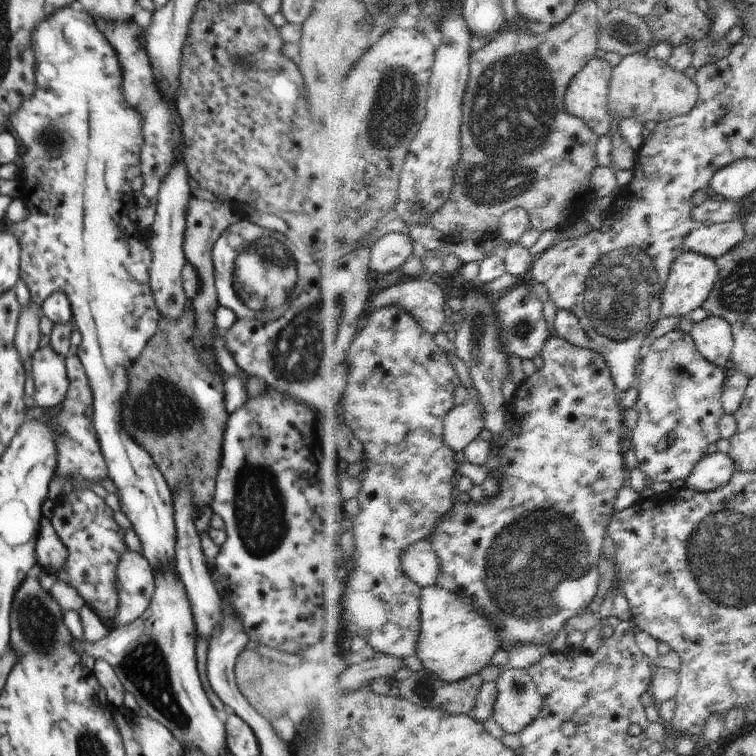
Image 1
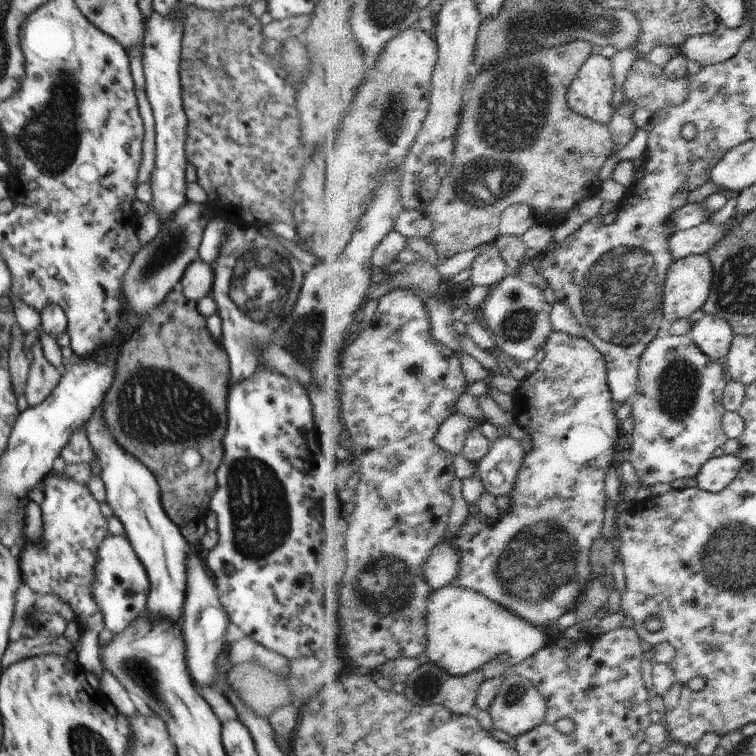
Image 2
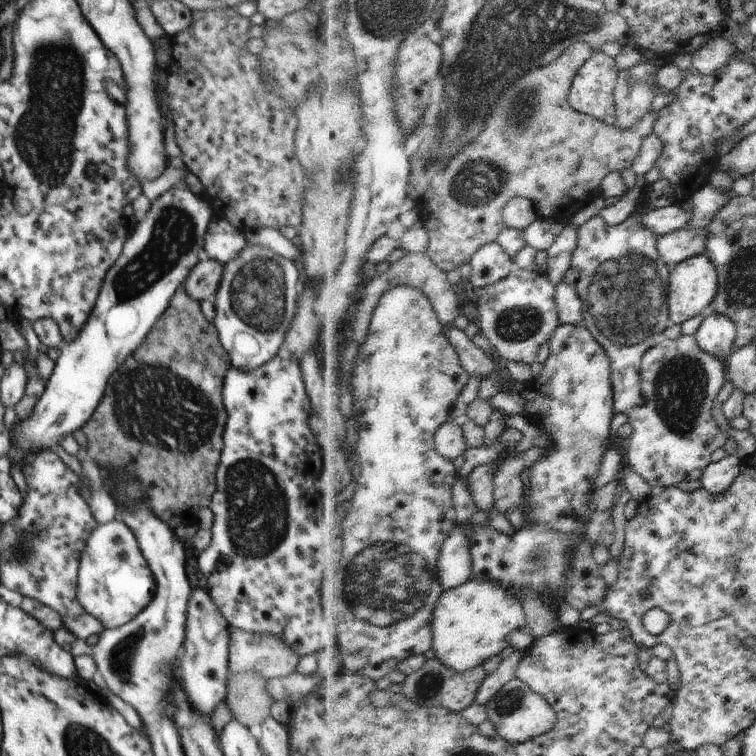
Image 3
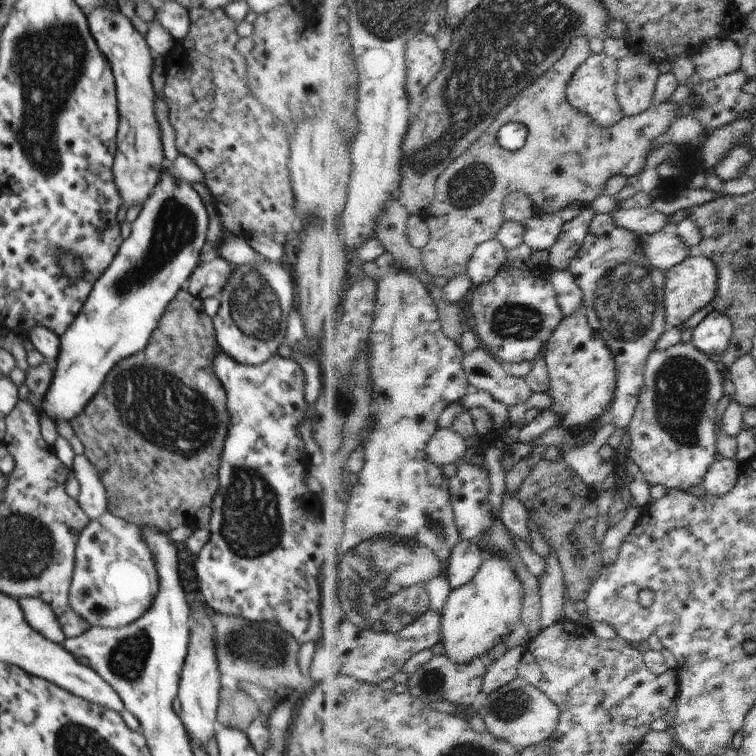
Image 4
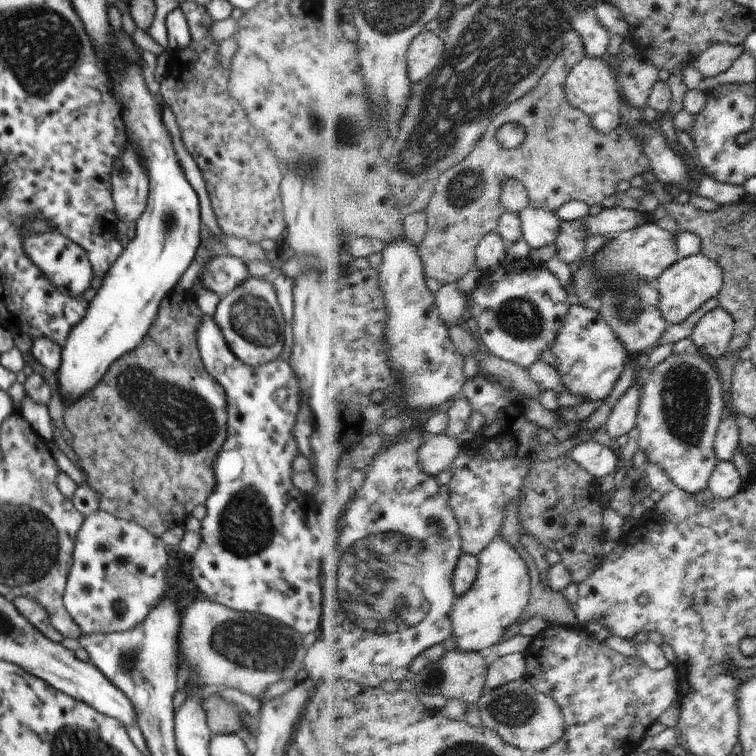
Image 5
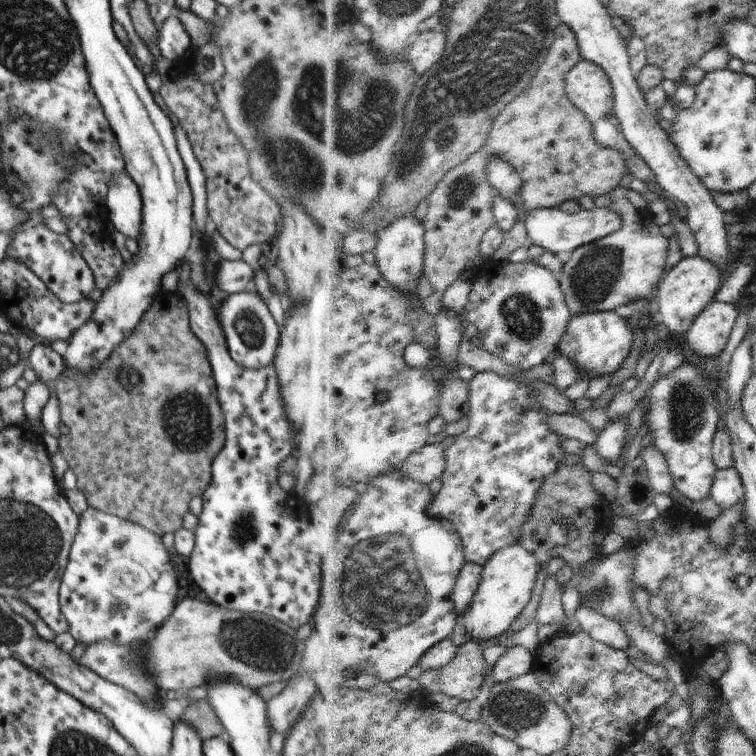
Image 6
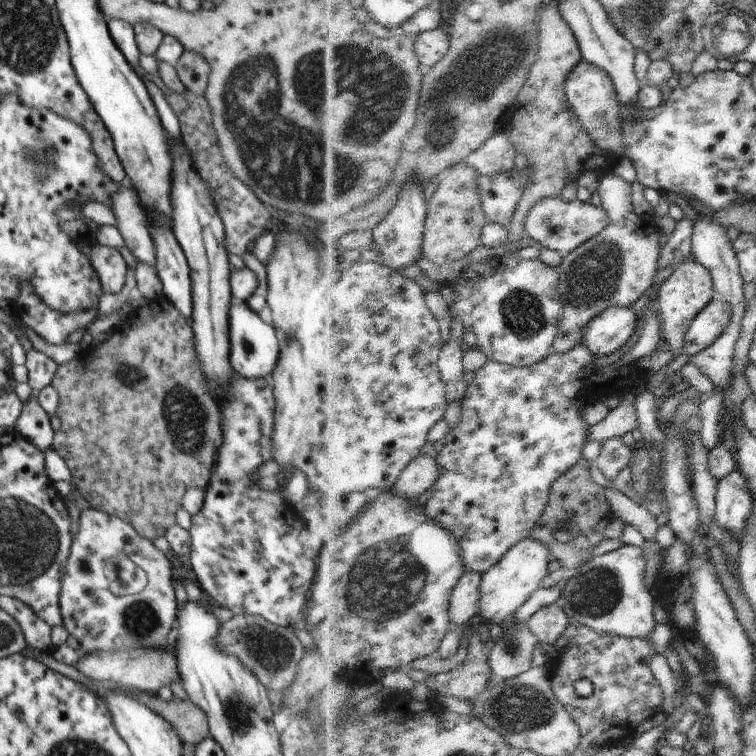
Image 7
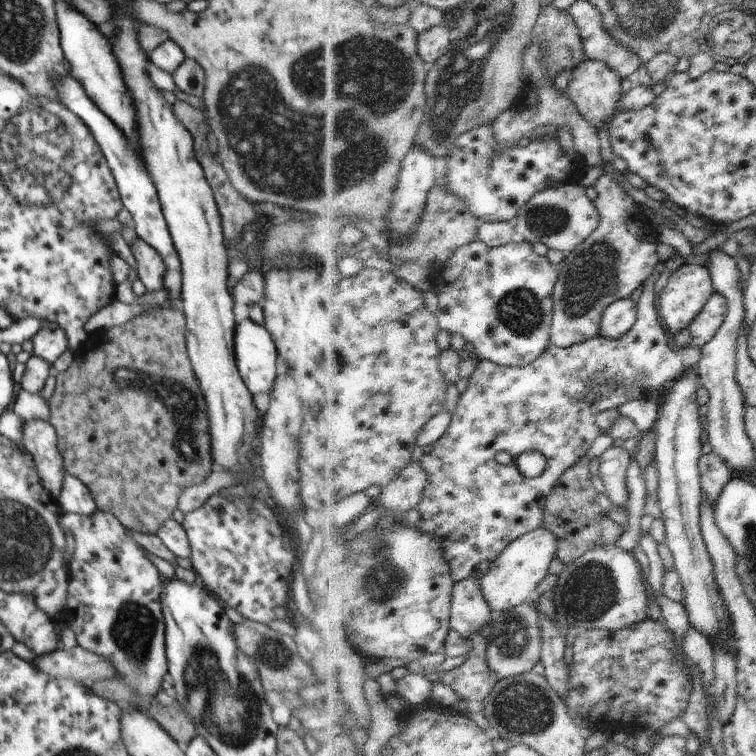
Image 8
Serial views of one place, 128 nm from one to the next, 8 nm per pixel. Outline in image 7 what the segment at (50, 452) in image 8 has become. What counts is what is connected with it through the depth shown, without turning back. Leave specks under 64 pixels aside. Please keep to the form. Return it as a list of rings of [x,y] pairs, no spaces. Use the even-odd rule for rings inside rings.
[[[36,395],[30,397],[23,404],[14,430],[24,435],[43,453],[53,446],[55,432],[50,426],[50,416],[42,406],[40,406]]]

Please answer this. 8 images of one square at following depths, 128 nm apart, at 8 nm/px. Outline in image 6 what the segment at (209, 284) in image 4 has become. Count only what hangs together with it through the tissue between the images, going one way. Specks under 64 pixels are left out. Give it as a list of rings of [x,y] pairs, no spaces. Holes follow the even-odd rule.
[[[221,259],[214,273],[214,281],[220,290],[236,294],[253,288],[254,273],[255,271],[242,259]]]

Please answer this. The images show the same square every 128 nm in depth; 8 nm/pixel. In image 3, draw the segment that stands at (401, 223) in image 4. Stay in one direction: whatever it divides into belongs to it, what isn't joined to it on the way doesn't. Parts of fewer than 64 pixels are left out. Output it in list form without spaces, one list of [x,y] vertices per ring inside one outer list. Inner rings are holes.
[[[407,252],[402,260],[392,264],[387,272],[381,274],[380,277],[365,287],[363,298],[360,300],[348,325],[354,351],[357,351],[358,348],[362,348],[366,344],[376,309],[381,303],[382,297],[387,292],[406,284],[422,289],[432,299],[435,309],[438,311],[439,317],[445,325],[453,325],[458,320],[461,312],[460,298],[458,298],[458,294],[454,290],[455,285],[450,284],[448,281],[446,271],[442,270],[428,254]]]

